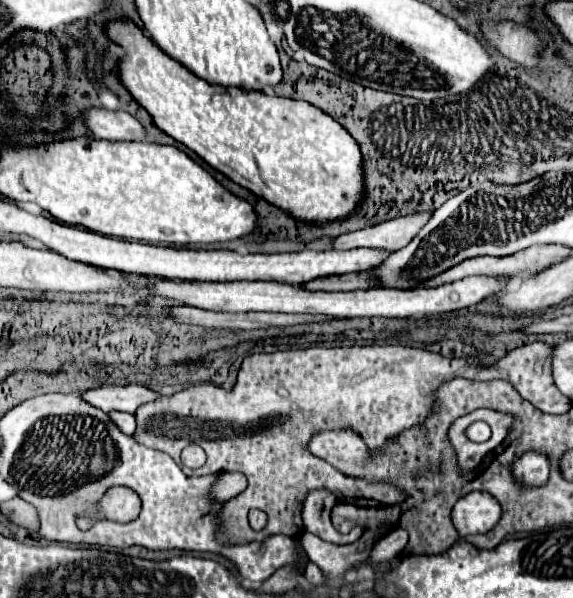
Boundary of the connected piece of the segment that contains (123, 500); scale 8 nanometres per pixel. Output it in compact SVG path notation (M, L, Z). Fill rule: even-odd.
M109 487L105 495L99 499L99 509L91 517L87 513L77 517L79 529L89 529L97 519L115 521L115 523L129 523L137 519L141 511L141 500L139 496L129 487Z

